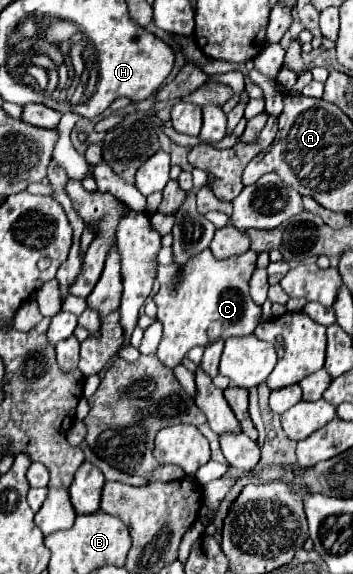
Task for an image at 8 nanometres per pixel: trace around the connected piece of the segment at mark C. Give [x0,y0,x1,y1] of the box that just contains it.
[154,248,262,368]

